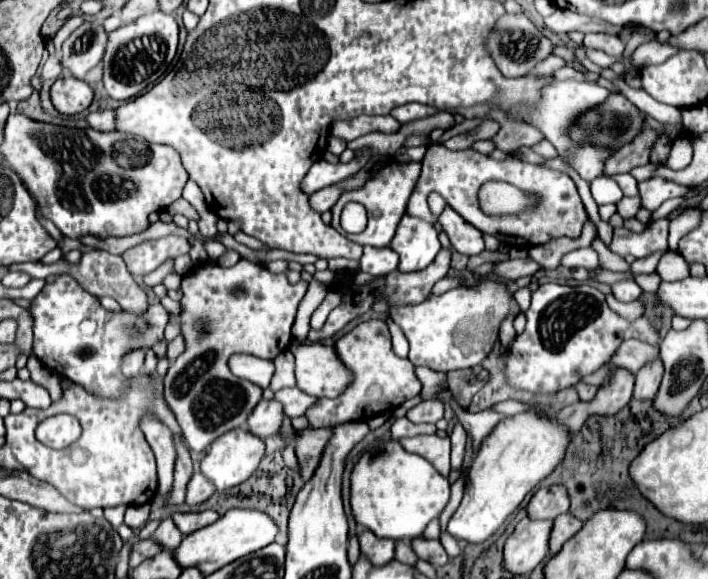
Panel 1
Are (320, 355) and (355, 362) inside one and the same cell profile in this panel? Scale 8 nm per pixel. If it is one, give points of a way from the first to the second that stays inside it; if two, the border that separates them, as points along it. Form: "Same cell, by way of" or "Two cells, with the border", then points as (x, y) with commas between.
Two cells, with the border (316, 400), (320, 398), (337, 398), (351, 382), (351, 372), (347, 371), (346, 367), (343, 367), (335, 347)

